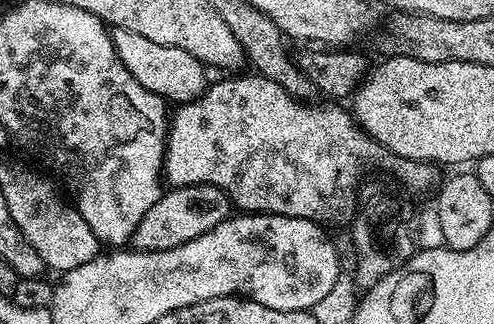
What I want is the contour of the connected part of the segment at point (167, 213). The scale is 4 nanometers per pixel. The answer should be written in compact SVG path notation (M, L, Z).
M192 183L186 187L169 189L161 199L143 215L131 240L138 251L162 251L173 249L215 229L224 219L230 218L231 200L221 187L210 183Z

